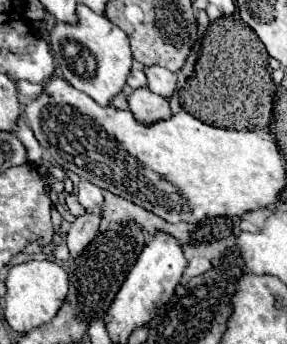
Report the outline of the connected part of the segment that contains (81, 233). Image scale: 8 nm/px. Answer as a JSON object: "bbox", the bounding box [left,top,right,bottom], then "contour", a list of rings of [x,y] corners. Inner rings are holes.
{"bbox":[67,211,101,257],"contour":[[[101,211],[77,217],[77,221],[71,225],[67,233],[67,247],[71,251],[71,257],[77,257],[95,239],[95,235],[99,233],[99,223],[101,223]]]}

